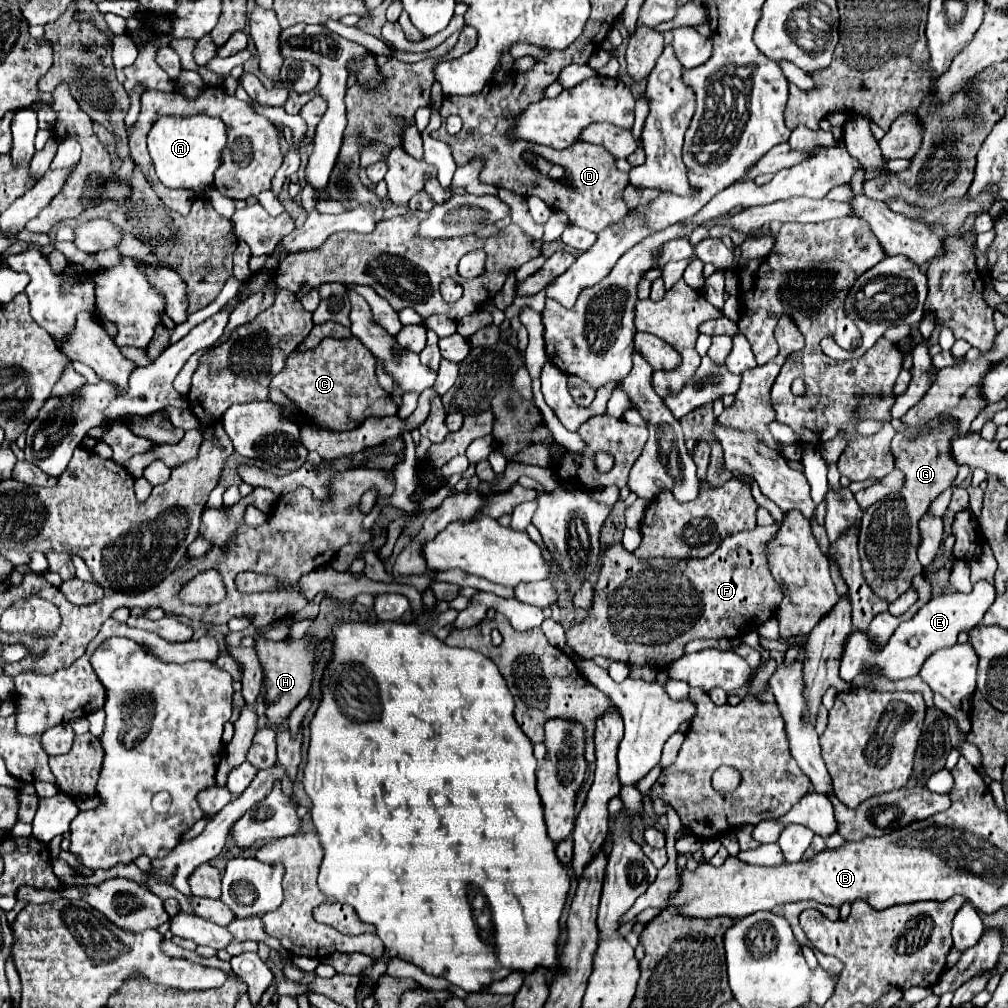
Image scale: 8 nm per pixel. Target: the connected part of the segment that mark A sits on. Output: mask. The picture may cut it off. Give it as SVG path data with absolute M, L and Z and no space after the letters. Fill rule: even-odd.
M209 115L161 117L149 131L147 143L157 177L163 185L175 189L205 191L209 185L213 185L213 175L219 167L221 149L227 143L227 129L221 119Z

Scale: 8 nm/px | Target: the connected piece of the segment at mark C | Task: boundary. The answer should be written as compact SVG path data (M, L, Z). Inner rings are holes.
M357 337L323 339L319 347L311 351L293 351L287 357L283 371L271 381L271 389L279 389L291 397L299 405L301 413L307 413L313 423L331 431L347 431L363 423L367 417L397 415L397 405L391 395L377 383L375 357L357 341Z

